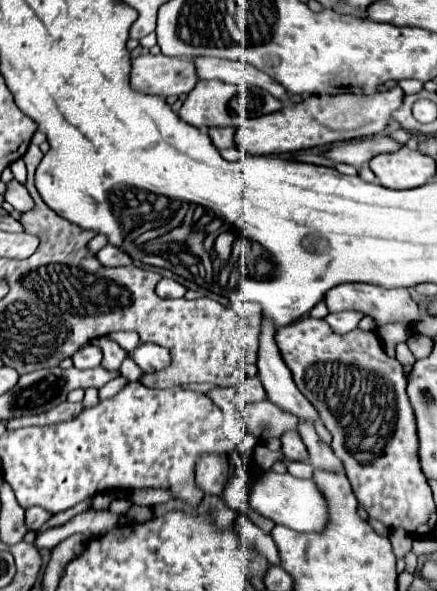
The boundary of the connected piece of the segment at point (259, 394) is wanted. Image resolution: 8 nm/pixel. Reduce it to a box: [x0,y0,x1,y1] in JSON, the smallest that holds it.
[242,377,266,403]

